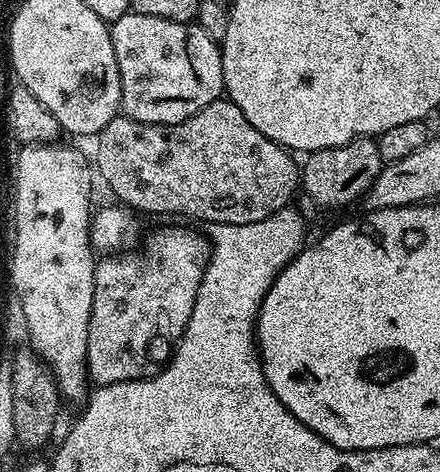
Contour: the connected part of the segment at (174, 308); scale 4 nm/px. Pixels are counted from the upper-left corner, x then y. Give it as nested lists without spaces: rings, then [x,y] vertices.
[[[168,226],[165,230],[154,231],[145,240],[144,248],[138,254],[132,253],[136,252],[104,256],[96,263],[96,287],[88,325],[88,377],[96,386],[153,378],[168,365],[168,359],[175,354],[182,332],[190,320],[198,288],[202,285],[202,276],[210,257],[210,242],[205,235],[203,238],[192,230]]]

